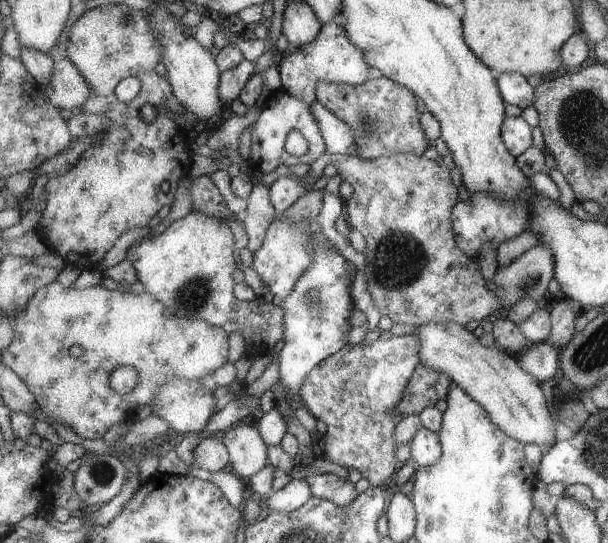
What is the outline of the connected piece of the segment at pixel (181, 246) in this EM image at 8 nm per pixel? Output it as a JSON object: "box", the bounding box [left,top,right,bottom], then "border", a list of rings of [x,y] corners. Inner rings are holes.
{"box":[127,209,284,352],"border":[[[199,209],[191,210],[182,219],[173,221],[159,236],[145,238],[127,250],[127,259],[131,260],[138,272],[138,277],[146,292],[154,294],[157,299],[173,312],[174,316],[198,318],[224,328],[229,334],[239,333],[245,336],[249,352],[253,343],[271,351],[273,346],[284,340],[284,310],[276,301],[265,304],[260,301],[242,301],[236,297],[235,288],[240,262],[235,258],[235,238],[227,221],[208,215]]]}

